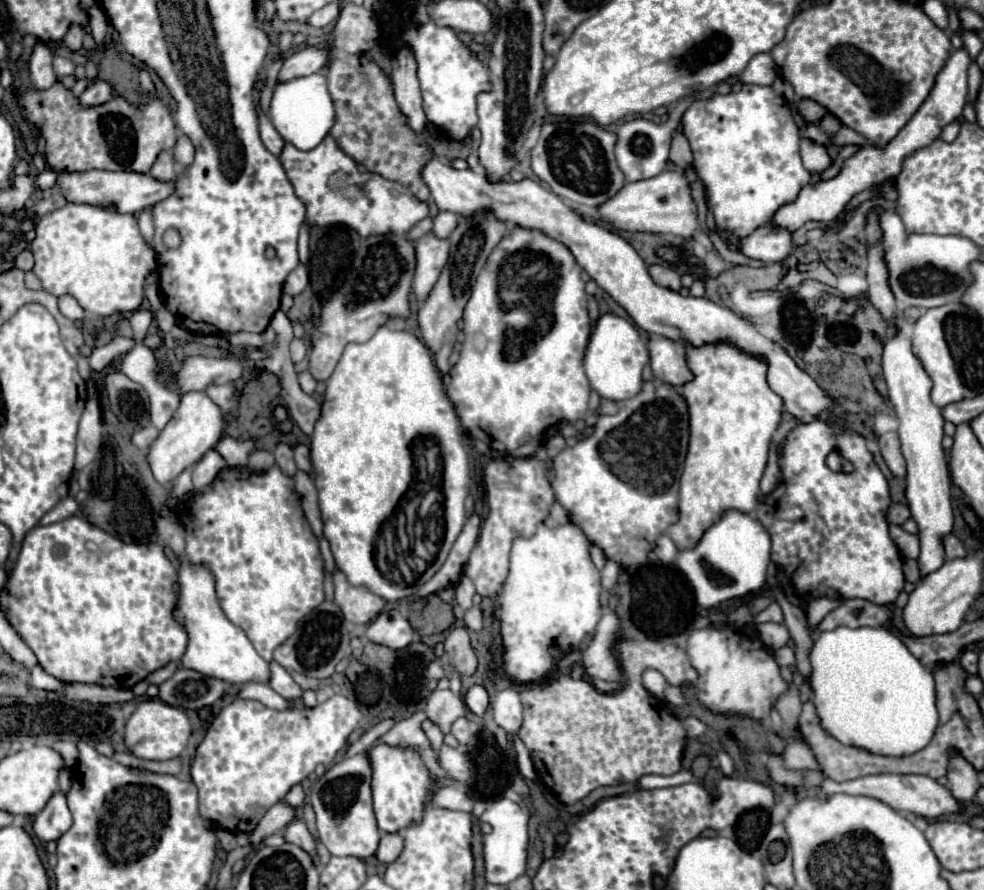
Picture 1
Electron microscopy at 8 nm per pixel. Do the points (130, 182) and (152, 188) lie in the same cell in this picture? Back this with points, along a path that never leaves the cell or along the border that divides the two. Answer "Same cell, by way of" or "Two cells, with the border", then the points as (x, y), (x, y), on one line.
Same cell, by way of (141, 188)

